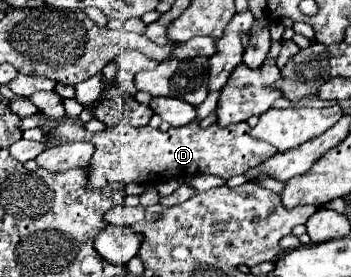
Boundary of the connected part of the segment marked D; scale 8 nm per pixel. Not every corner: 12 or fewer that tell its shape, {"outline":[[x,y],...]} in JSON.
{"outline":[[53,120],[51,142],[91,142],[89,188],[175,176],[225,180],[277,150],[247,122],[89,132]]}

